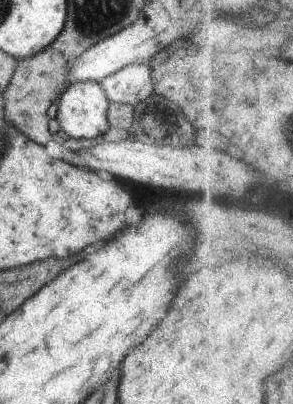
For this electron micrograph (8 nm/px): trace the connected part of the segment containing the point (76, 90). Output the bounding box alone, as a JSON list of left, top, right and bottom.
[56,83,110,138]

